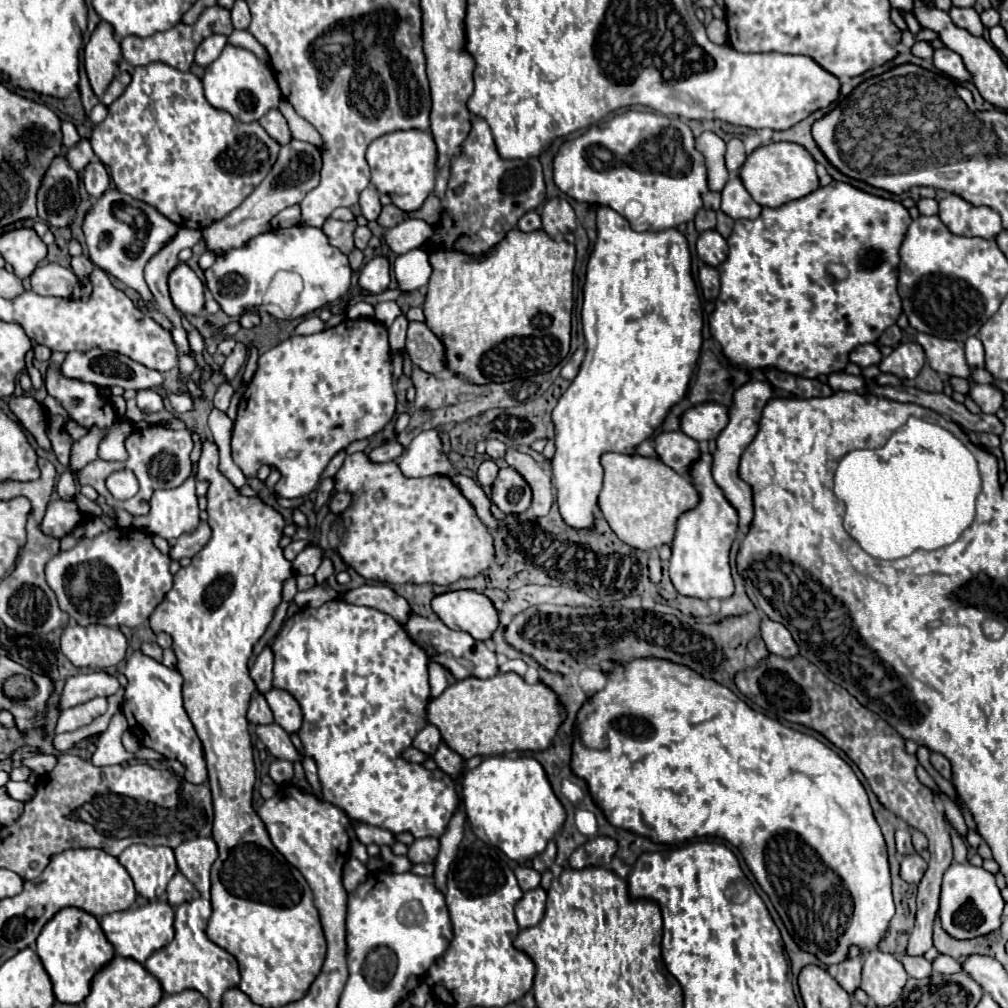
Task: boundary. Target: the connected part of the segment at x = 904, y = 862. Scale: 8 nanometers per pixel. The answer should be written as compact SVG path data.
M917 853L915 855L905 855L901 859L899 875L907 883L919 883L923 873L925 873L925 869L927 869L927 863L925 863L925 859L921 855L917 855Z

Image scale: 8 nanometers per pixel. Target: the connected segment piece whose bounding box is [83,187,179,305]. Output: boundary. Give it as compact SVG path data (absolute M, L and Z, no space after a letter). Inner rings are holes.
M109 187L109 189L107 189L107 191L97 199L97 203L95 203L95 205L91 205L91 209L85 213L85 219L83 219L83 233L85 233L85 241L87 241L87 249L89 249L89 257L91 257L91 261L93 261L97 267L105 269L109 275L113 275L113 277L121 279L125 285L129 285L129 287L133 287L135 291L139 291L139 293L141 293L141 297L143 297L143 301L153 303L153 305L155 305L155 299L153 299L153 295L151 295L151 291L149 291L149 287L147 287L147 283L145 283L145 279L143 279L143 267L145 267L145 263L147 263L147 261L149 261L149 259L151 259L151 257L153 257L153 255L155 255L155 253L157 253L157 251L159 251L159 249L161 249L161 247L163 247L163 245L165 245L165 243L175 235L175 233L177 233L177 229L179 229L179 227L177 227L173 221L169 221L167 217L163 217L155 207L151 207L151 205L147 205L147 203L143 203L143 201L137 201L137 199L133 199L133 197L127 197L127 195L123 195L123 193L119 193L117 189L111 189L111 187ZM137 219L141 219L141 221L143 221L143 225L139 227L139 235L129 227L129 225L131 225L131 223L135 223Z

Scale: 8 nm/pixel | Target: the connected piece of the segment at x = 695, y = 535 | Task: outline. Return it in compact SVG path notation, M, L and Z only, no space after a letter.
M701 453L689 467L689 479L699 491L699 503L677 519L675 539L671 543L673 555L669 561L669 575L681 595L699 599L727 599L733 595L733 579L729 569L729 549L737 535L737 511L725 499L721 487L711 475L711 455Z

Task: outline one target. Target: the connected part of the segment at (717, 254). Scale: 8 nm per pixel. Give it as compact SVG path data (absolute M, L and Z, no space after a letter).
M703 231L697 239L697 255L707 263L717 267L727 259L727 241L717 231Z

